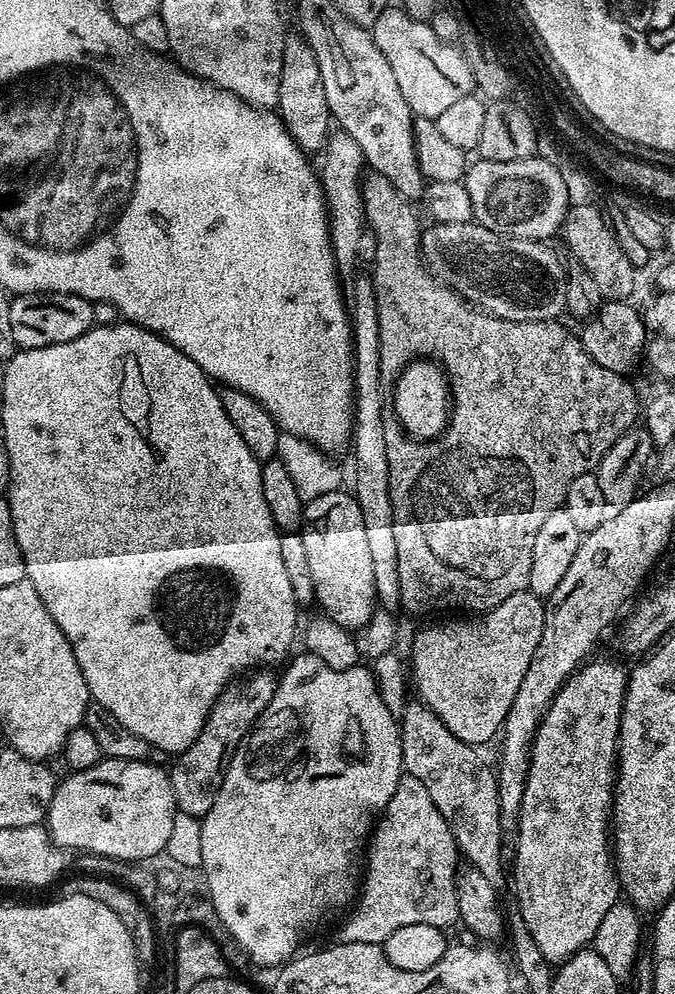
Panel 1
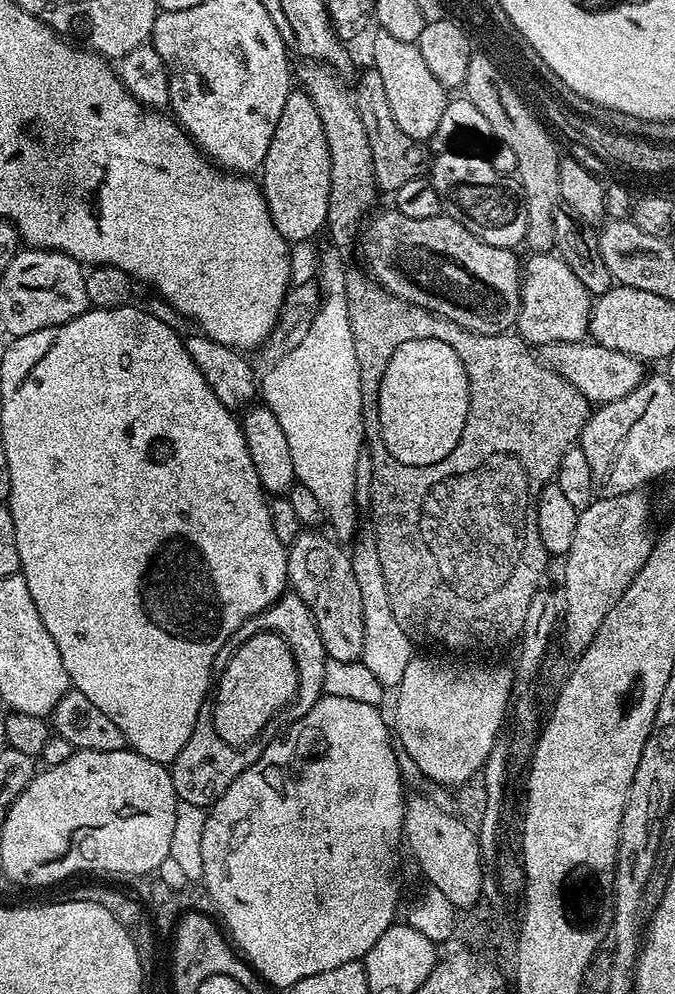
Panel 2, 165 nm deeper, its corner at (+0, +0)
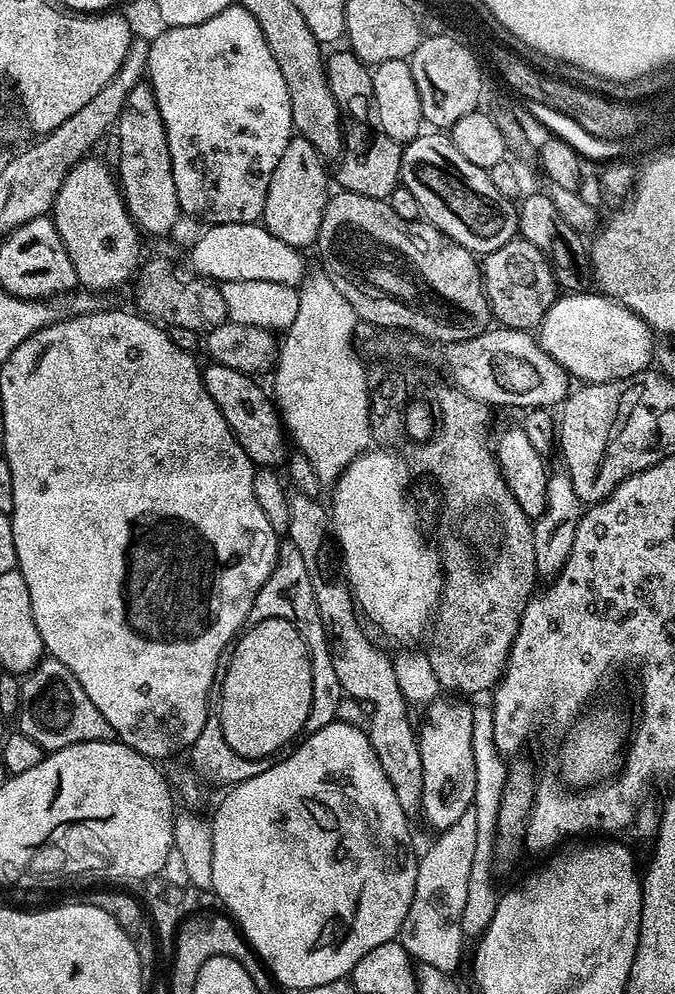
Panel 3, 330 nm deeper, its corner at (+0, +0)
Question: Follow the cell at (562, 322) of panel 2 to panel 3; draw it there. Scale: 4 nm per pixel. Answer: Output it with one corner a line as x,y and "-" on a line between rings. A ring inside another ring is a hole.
523,238
506,242
506,246
498,246
498,250
487,253
480,265
480,275
484,277
484,293
492,307
495,323
505,328
535,329
558,295
552,267
542,250

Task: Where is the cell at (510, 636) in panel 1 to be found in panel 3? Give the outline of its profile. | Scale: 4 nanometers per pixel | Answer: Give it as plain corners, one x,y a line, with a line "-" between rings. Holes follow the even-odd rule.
437,698
427,705
424,725
418,728
422,754
422,802
420,811
435,830
454,826
469,812
475,794
474,718
471,703
460,698

